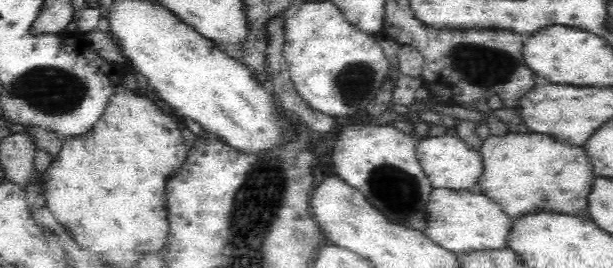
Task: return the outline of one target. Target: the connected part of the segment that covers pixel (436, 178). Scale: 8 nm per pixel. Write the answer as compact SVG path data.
M446 134L429 135L416 141L415 152L431 187L455 190L475 189L477 177L483 168L483 160L478 151L469 148L459 137Z

